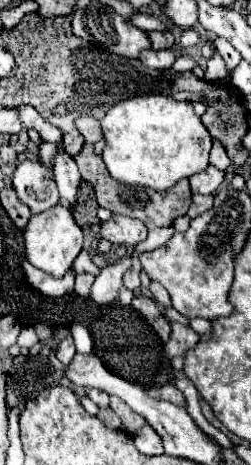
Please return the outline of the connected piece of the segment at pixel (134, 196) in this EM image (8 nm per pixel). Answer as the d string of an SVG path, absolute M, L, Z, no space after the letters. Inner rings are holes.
M84 144L82 150L76 156L78 168L82 172L82 180L86 180L96 194L96 202L102 208L108 208L112 214L122 214L122 216L130 216L130 218L138 218L146 224L148 230L152 228L160 228L160 226L172 226L174 218L184 216L188 212L190 206L190 184L188 180L180 180L176 186L172 186L170 190L158 192L158 190L150 190L150 188L140 188L140 186L124 186L120 182L116 182L114 178L110 178L110 172L106 170L106 164L102 162L102 158L98 154L94 154L94 148L90 144Z

